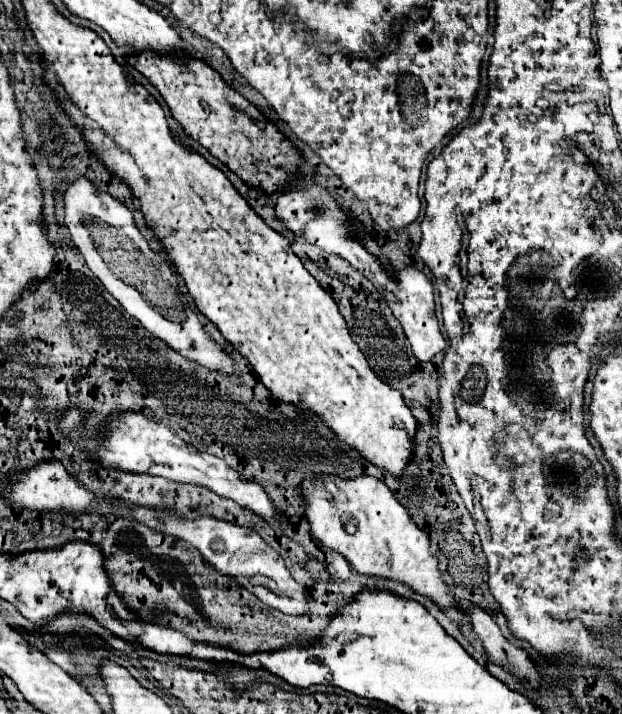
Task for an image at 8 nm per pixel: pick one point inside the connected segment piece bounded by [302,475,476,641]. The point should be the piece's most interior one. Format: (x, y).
(361, 520)

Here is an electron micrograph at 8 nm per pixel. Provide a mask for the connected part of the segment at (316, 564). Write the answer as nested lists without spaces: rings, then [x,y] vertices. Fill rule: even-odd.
[[[308,559],[308,561],[306,561],[306,569],[314,575],[316,581],[328,581],[328,579],[330,579],[326,567],[324,567],[318,559]]]

